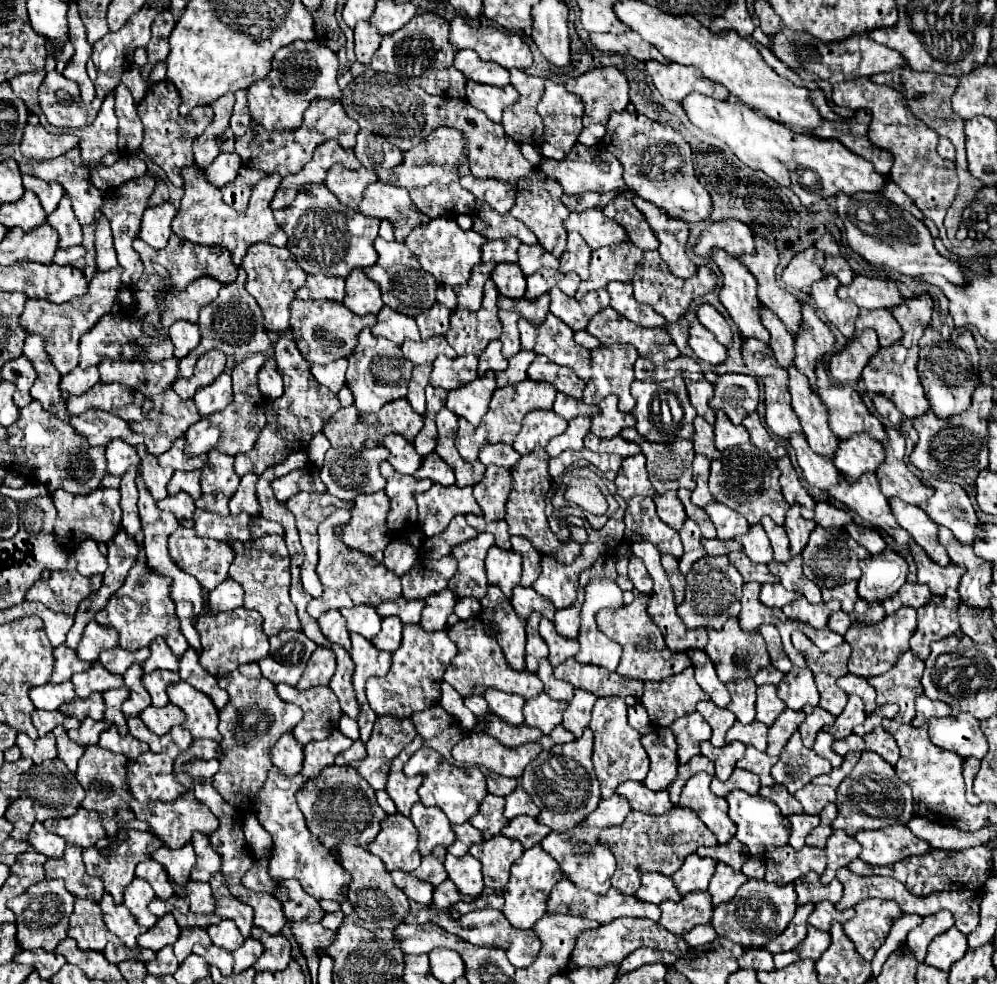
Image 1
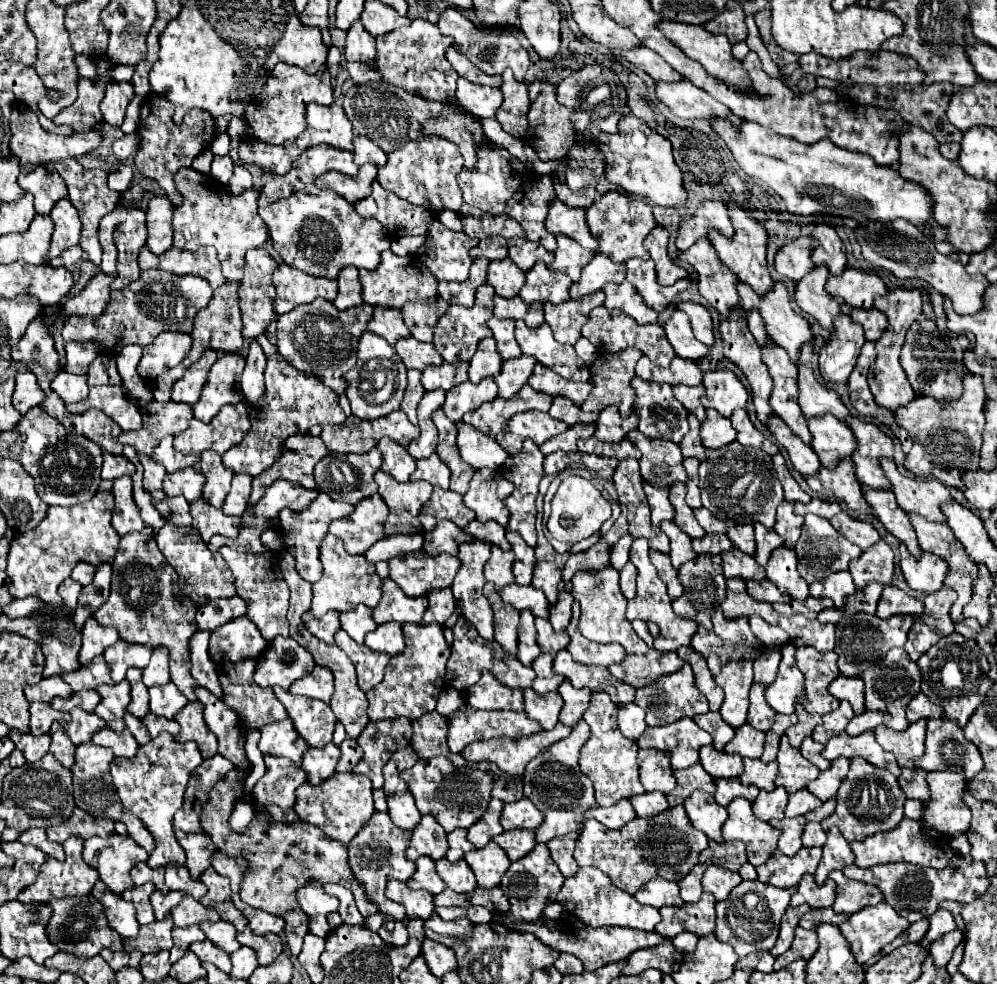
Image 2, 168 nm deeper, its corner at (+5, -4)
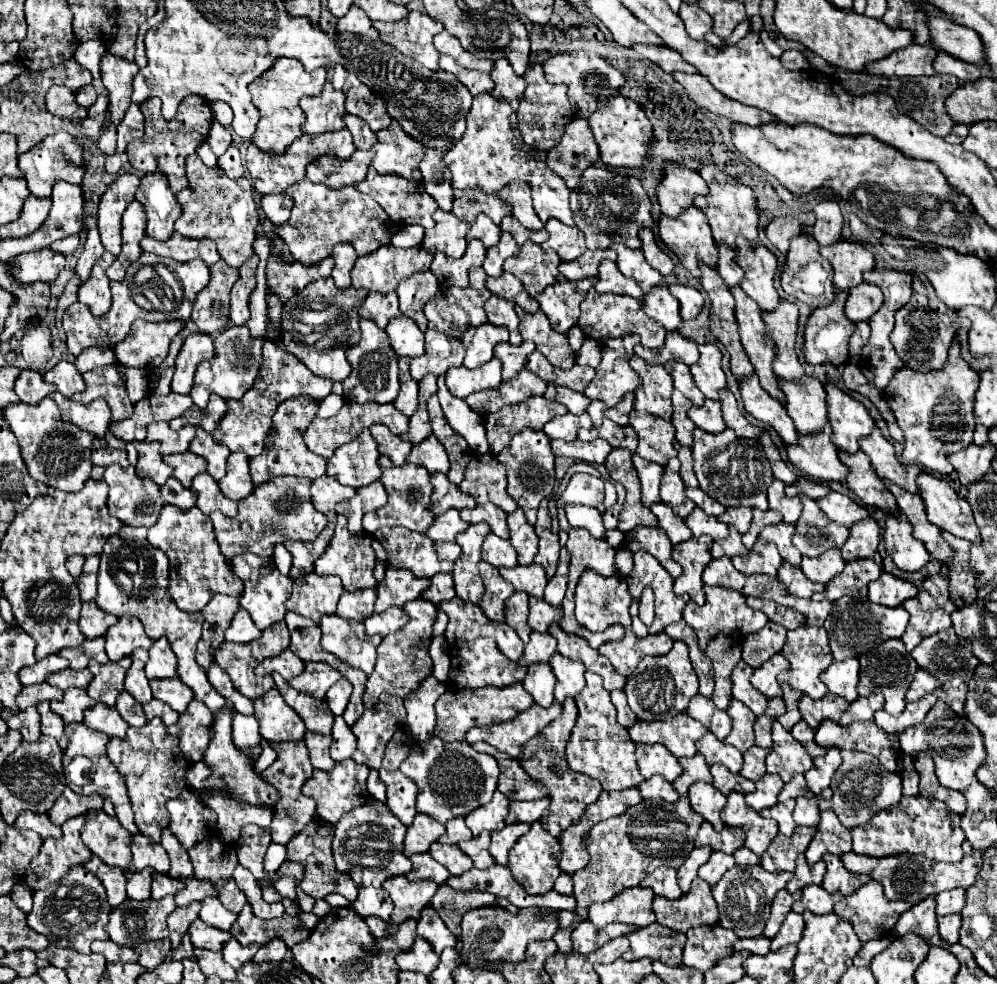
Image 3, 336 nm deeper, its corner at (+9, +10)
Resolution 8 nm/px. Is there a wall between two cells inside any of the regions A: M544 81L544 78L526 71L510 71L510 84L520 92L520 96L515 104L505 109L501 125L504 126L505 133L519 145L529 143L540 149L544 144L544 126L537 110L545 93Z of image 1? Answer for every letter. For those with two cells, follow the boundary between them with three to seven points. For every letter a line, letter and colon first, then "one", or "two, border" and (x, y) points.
A: one

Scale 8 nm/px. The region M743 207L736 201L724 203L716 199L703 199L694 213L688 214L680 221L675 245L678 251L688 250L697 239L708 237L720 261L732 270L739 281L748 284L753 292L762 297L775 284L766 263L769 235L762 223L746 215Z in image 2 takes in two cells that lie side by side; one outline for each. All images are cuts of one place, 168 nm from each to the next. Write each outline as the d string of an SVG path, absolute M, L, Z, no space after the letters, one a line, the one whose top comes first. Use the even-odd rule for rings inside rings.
M703 199L694 213L680 221L675 245L679 250L688 250L697 239L708 237L709 229L719 230L727 238L733 236L733 227L728 217L728 207L721 200Z
M729 201L725 203L725 205L728 207L728 217L732 223L733 236L727 238L721 234L719 230L709 229L708 241L714 246L717 255L720 257L720 261L722 261L729 270L732 270L732 273L739 281L748 284L753 292L756 292L756 294L762 297L762 295L770 291L775 284L766 263L766 247L769 235L762 223L746 215L746 212L743 210L743 205L740 205L736 201Z

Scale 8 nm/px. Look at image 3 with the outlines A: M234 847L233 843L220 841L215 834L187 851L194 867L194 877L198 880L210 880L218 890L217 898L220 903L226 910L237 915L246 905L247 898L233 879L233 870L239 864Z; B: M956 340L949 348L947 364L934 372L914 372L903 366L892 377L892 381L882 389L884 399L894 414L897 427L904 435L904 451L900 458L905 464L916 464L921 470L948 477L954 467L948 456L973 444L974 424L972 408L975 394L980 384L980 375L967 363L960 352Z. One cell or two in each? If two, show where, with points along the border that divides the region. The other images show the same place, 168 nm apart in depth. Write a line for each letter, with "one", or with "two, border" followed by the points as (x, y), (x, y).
A: one
B: one

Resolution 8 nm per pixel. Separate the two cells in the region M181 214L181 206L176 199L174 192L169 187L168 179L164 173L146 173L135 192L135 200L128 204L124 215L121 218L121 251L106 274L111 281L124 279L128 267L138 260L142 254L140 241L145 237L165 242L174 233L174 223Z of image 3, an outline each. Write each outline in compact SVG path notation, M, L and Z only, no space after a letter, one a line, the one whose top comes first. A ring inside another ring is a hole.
M146 173L135 192L135 200L145 208L145 237L160 242L168 240L175 231L174 223L181 214L181 206L164 173Z
M133 200L121 218L121 251L116 261L106 270L109 280L124 279L128 267L138 260L142 254L140 241L145 238L146 226L145 208L138 200Z

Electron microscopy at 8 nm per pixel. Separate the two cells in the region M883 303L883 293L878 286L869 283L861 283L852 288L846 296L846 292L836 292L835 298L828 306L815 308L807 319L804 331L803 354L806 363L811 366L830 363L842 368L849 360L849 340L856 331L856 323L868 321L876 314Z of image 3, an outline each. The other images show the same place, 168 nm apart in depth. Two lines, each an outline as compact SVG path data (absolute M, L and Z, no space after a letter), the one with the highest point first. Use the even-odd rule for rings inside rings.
M861 283L852 288L847 295L845 315L851 322L868 321L876 314L883 303L883 293L878 286Z
M836 292L835 298L828 306L815 308L807 319L804 331L803 354L806 363L811 366L830 363L842 368L849 360L849 340L856 331L856 323L851 322L845 315L846 292Z

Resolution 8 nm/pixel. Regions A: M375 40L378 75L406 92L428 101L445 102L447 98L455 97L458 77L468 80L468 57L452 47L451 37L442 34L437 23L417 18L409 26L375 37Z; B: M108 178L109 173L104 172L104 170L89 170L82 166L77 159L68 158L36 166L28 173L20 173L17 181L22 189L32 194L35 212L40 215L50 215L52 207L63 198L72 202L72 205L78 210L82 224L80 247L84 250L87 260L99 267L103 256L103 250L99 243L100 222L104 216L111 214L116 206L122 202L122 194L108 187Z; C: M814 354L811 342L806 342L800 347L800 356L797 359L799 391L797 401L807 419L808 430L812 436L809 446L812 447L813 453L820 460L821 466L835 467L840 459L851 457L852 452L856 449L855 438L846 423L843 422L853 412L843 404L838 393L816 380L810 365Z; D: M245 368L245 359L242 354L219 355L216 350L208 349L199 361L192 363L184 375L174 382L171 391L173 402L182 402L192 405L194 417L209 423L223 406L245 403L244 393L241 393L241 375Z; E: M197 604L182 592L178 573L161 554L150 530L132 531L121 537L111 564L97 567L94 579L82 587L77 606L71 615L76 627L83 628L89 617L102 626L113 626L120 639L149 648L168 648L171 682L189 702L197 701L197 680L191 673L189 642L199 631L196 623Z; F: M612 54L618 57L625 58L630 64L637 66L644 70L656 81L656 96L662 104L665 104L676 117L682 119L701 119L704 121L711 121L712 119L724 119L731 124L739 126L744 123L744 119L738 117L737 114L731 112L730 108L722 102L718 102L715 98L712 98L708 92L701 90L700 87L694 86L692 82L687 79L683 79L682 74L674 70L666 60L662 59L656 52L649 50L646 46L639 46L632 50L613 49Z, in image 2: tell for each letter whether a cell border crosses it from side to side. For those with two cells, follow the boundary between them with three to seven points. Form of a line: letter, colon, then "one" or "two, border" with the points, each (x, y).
A: two, border (451, 46), (445, 50), (444, 57), (458, 76)
B: two, border (45, 165), (49, 171), (54, 171), (61, 177), (68, 191), (67, 197)
C: two, border (806, 418), (824, 413), (832, 413), (842, 421)
D: two, border (220, 356), (209, 368), (199, 397), (192, 405)
E: two, border (111, 564), (108, 597), (93, 613), (93, 616)
F: two, border (683, 80), (672, 82), (656, 81)

